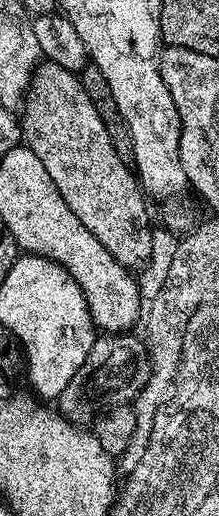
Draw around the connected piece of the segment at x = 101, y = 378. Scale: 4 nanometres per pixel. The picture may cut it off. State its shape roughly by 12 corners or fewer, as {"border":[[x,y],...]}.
{"border":[[103,333],[59,394],[87,425],[130,404],[151,381],[147,344]]}

